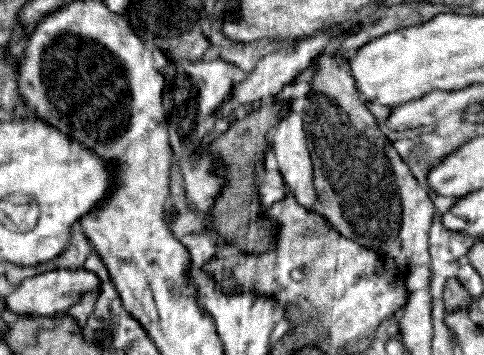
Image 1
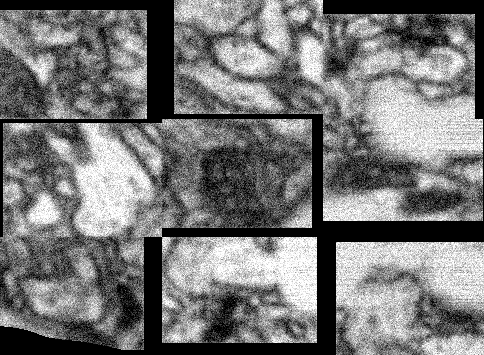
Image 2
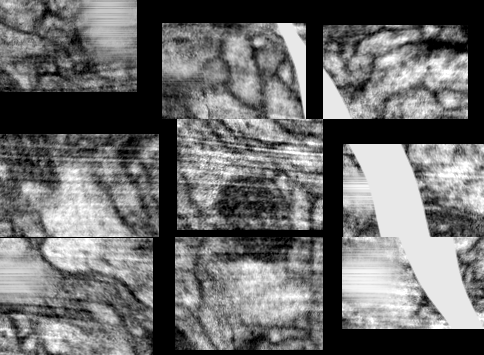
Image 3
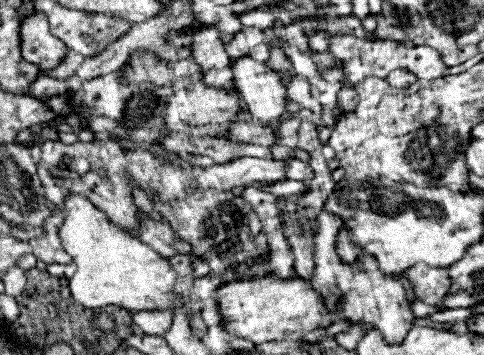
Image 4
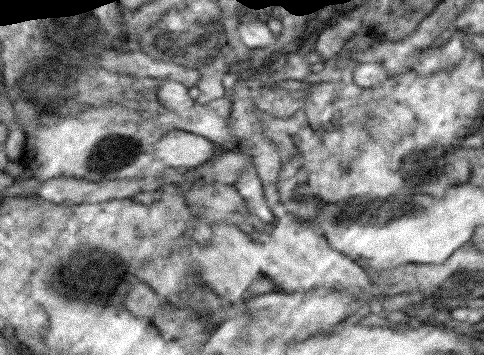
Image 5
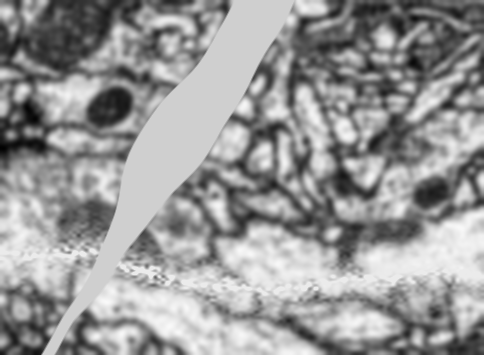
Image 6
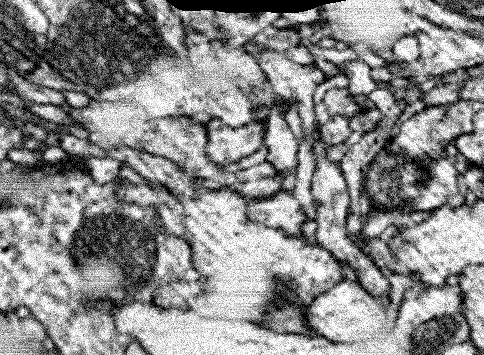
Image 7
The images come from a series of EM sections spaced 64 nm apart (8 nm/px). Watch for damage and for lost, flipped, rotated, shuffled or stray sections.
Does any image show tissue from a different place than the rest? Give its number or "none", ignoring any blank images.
1

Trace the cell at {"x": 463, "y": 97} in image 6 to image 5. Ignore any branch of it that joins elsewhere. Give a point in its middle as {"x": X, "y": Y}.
{"x": 424, "y": 63}

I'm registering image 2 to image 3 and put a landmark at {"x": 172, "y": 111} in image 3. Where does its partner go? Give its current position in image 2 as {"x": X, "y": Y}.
{"x": 199, "y": 60}

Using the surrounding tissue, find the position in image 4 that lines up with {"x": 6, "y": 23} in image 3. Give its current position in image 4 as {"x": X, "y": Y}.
{"x": 2, "y": 89}

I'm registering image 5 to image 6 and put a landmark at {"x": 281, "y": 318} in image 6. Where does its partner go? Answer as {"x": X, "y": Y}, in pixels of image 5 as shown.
{"x": 254, "y": 308}

